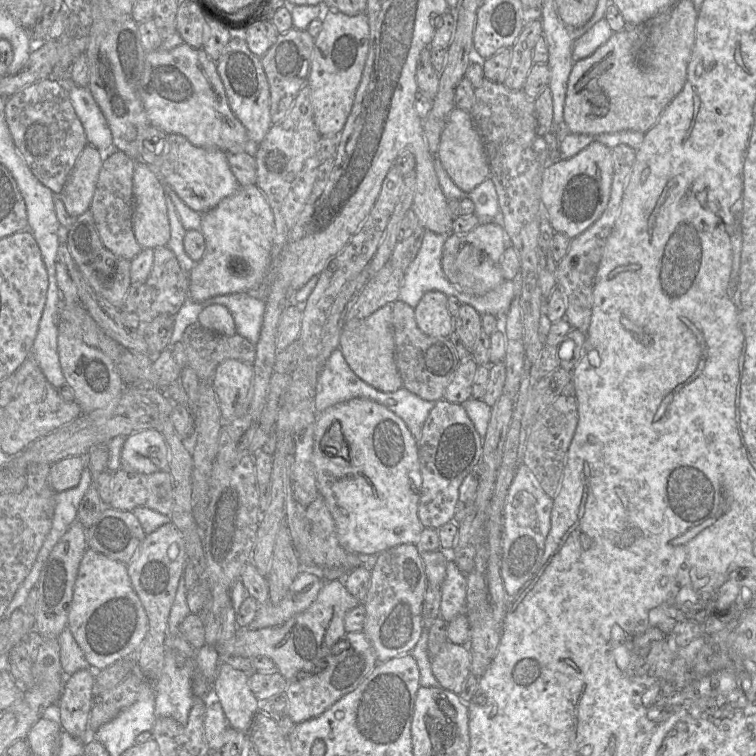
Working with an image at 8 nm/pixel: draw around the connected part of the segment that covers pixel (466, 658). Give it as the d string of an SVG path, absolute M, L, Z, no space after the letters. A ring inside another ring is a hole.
M446 641L432 658L432 672L441 687L459 694L471 673L471 654L466 645Z

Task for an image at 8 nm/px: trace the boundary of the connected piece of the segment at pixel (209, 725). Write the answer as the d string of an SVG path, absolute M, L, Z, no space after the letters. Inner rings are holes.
M212 690L211 695L206 695L197 699L203 699L207 704L204 717L204 727L208 746L211 750L220 750L227 742L227 729L229 727L224 715L223 708L218 700L212 698Z

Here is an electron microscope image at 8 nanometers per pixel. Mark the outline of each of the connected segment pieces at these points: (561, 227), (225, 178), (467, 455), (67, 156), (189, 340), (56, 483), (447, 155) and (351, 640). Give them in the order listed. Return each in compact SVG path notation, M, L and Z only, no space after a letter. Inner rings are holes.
M594 141L569 159L549 162L544 168L540 187L540 199L545 205L549 221L555 233L565 234L573 239L588 229L605 210L613 181L612 151L604 144Z
M167 134L161 157L157 162L148 166L152 171L153 168L159 168L166 182L178 197L200 214L213 209L220 201L234 194L239 188L230 169L226 152L194 146L180 134Z
M441 399L430 411L417 441L422 486L418 517L425 528L439 529L453 521L464 478L474 471L482 455L483 439L461 404Z
M54 79L36 82L6 98L5 117L14 145L32 173L59 195L78 157L88 145L67 91Z
M199 322L189 325L181 339L187 357L187 365L197 374L200 381L211 380L217 366L226 359L236 359L253 364L256 356L256 347L249 340L235 334L224 336L203 328Z
M86 456L63 458L51 465L48 484L55 492L74 488L79 484L85 467L87 467Z
M456 107L451 111L441 133L437 156L449 177L463 192L469 193L490 177L483 141L468 111Z
M363 631L346 632L342 639L348 642L348 648L339 655L330 653L325 669L311 672L308 677L289 681L284 694L288 700L288 717L295 724L321 715L344 695L356 689L378 664L374 648Z

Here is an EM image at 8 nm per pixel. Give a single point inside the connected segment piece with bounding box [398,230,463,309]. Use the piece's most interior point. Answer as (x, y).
(425, 273)

